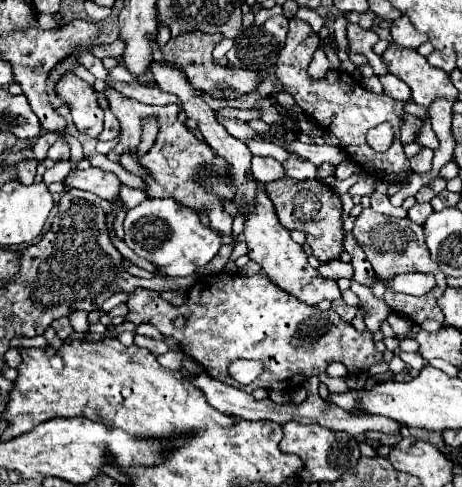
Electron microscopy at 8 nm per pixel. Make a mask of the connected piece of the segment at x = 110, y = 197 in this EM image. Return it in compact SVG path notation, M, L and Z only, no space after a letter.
M93 166L87 170L71 172L65 178L65 186L93 192L107 202L115 202L119 198L119 192L121 192L121 180L115 174L103 172L101 168L93 168Z

